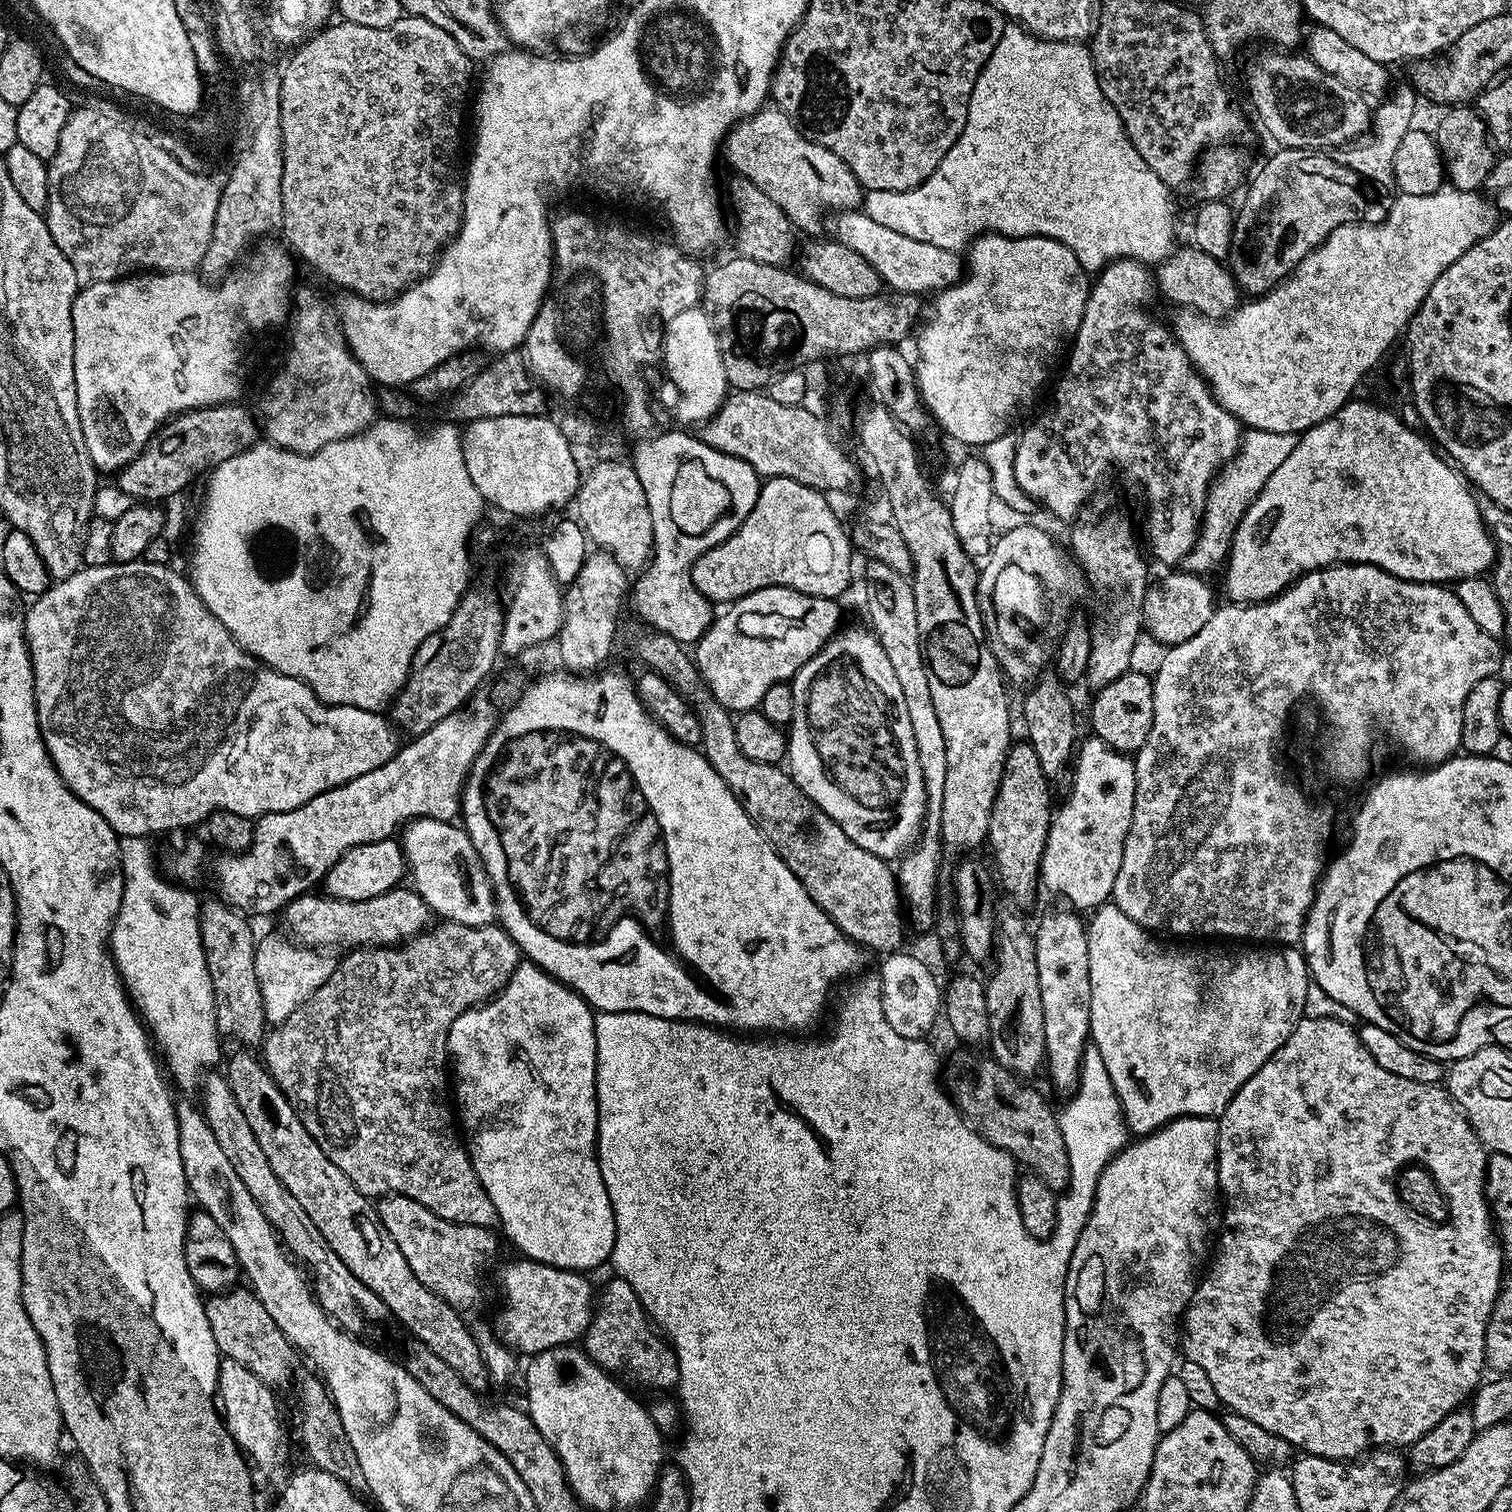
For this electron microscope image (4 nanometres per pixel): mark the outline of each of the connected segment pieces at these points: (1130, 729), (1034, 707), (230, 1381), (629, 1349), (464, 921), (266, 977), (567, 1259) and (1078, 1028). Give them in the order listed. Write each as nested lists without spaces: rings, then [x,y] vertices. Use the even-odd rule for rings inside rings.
[[[1129,670],[1123,672],[1114,682],[1102,686],[1092,700],[1091,731],[1106,746],[1125,754],[1135,754],[1150,738],[1150,726],[1154,722],[1154,694],[1152,693],[1152,676],[1149,673]]]
[[[1048,670],[1044,674],[1045,676],[1024,696],[1024,728],[1028,731],[1027,743],[1031,744],[1034,754],[1038,754],[1042,774],[1056,778],[1064,771],[1064,775],[1069,771],[1070,761],[1078,748],[1076,712],[1072,709],[1072,700],[1068,697],[1069,689],[1064,681],[1055,671]]]
[[[227,1358],[221,1359],[215,1378],[219,1411],[236,1449],[244,1456],[253,1489],[260,1494],[275,1493],[283,1488],[290,1475],[288,1436],[280,1421],[280,1408],[276,1405],[277,1393],[267,1388],[254,1374],[250,1374],[246,1366]]]
[[[612,1278],[601,1292],[599,1289],[592,1321],[582,1337],[582,1348],[605,1372],[619,1374],[625,1381],[633,1380],[644,1388],[653,1388],[656,1394],[664,1394],[667,1388],[675,1389],[679,1385],[678,1362],[669,1341],[659,1335],[652,1336],[652,1332],[654,1325],[638,1302],[638,1294],[630,1290],[630,1282]]]
[[[434,818],[412,820],[404,825],[398,841],[404,851],[404,863],[410,878],[412,874],[411,887],[427,902],[435,915],[436,912],[440,915],[441,921],[462,926],[486,926],[497,919],[496,892],[492,888],[488,871],[478,850],[474,850],[474,842],[470,842],[468,831],[459,823]]]
[[[261,935],[254,958],[254,974],[258,974],[264,1019],[272,1026],[286,1022],[286,1018],[290,1018],[290,1014],[294,1014],[294,1010],[306,1003],[314,990],[318,990],[318,986],[322,986],[326,978],[334,974],[337,965],[337,961],[331,960],[323,951],[293,942],[287,935],[284,936]]]
[[[521,961],[503,991],[496,993],[487,1004],[464,1012],[454,1022],[454,1026],[450,1026],[448,1054],[450,1072],[454,1077],[454,1104],[458,1109],[458,1120],[466,1137],[474,1174],[478,1174],[482,1190],[486,1190],[490,1202],[494,1202],[494,1210],[498,1210],[500,1219],[499,1227],[504,1228],[509,1242],[520,1251],[517,1253],[529,1260],[585,1274],[591,1273],[591,1268],[596,1268],[599,1264],[607,1265],[612,1259],[616,1227],[614,1210],[610,1206],[610,1194],[606,1194],[606,1186],[600,1173],[600,1158],[596,1155],[596,1026],[591,1005],[532,961]],[[535,1062],[540,1062],[540,1077],[536,1072]]]
[[[1052,912],[1034,928],[1036,961],[1038,962],[1038,990],[1042,990],[1042,1026],[1046,1072],[1060,1092],[1075,1093],[1080,1082],[1080,1066],[1084,1050],[1090,1044],[1090,958],[1088,957],[1088,929],[1077,913]]]

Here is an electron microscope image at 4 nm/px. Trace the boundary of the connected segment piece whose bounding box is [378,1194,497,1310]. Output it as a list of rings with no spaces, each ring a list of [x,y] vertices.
[[[389,1194],[379,1201],[382,1226],[398,1242],[402,1258],[410,1262],[414,1278],[434,1294],[441,1296],[452,1308],[476,1308],[484,1296],[484,1271],[496,1256],[496,1232],[482,1226],[455,1224],[434,1214],[422,1202]]]

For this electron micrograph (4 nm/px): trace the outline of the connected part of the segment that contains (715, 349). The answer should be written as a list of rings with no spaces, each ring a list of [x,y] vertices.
[[[701,307],[684,310],[668,320],[664,330],[663,364],[681,397],[676,404],[676,414],[682,421],[700,424],[720,409],[728,395],[729,382],[712,321]]]

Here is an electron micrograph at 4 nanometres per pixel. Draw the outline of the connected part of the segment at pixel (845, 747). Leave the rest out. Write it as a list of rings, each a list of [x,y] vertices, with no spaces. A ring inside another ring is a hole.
[[[864,627],[865,629],[846,628],[837,631],[832,639],[826,641],[822,650],[818,650],[814,658],[807,660],[790,681],[793,694],[793,716],[786,728],[786,768],[793,782],[802,790],[802,794],[809,796],[822,811],[830,814],[830,818],[838,822],[842,830],[846,830],[846,838],[850,838],[850,842],[858,842],[862,850],[870,850],[870,854],[881,856],[883,860],[892,862],[903,856],[916,843],[920,835],[926,811],[926,790],[922,782],[922,766],[918,766],[918,746],[914,746],[914,729],[910,727],[910,717],[906,714],[906,697],[902,694],[902,685],[898,682],[894,669],[890,667],[890,658],[886,658],[886,650],[882,650],[875,635],[867,627]]]

